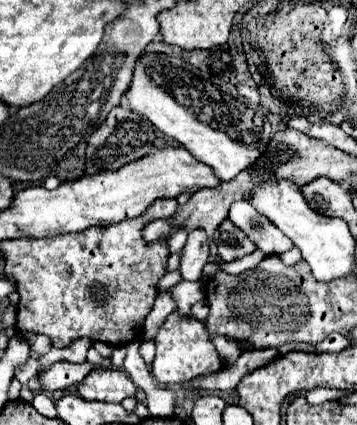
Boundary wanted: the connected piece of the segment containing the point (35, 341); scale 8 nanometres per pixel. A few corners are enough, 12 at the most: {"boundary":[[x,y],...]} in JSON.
{"boundary":[[19,334],[29,342],[31,350],[39,356],[53,346],[47,336]]}

